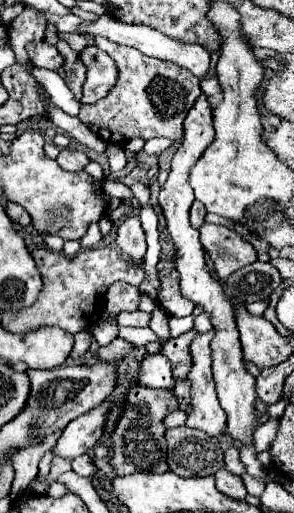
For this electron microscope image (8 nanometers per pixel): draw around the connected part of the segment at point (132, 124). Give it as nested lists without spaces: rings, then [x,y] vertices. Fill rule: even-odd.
[[[97,38],[95,44],[115,60],[119,76],[115,86],[103,100],[95,104],[81,104],[81,122],[85,122],[85,126],[91,132],[101,136],[101,140],[111,140],[115,144],[125,144],[131,138],[151,140],[161,136],[173,142],[181,140],[185,134],[185,116],[189,114],[189,108],[193,108],[197,96],[201,94],[197,76],[193,76],[189,70],[177,64],[145,56],[135,48],[113,44],[105,38]]]

